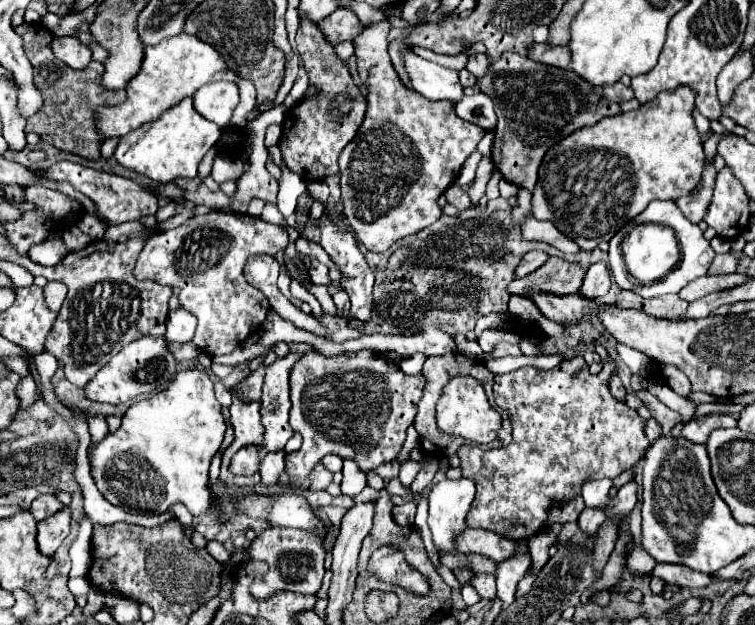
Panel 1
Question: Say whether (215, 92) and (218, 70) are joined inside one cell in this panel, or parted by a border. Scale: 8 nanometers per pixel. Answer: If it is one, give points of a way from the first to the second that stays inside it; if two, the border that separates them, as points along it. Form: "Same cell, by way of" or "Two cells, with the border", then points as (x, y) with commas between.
Two cells, with the border (194, 97), (196, 91), (202, 88), (202, 85), (222, 81), (235, 82), (239, 88), (240, 101), (233, 112), (229, 126), (230, 128)

